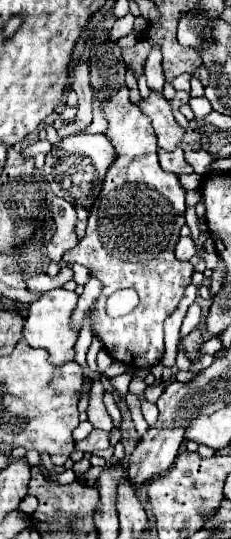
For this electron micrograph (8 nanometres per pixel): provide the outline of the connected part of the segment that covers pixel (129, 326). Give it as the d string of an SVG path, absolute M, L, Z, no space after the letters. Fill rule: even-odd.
M126 86L116 90L110 98L106 98L102 102L96 100L94 106L98 110L102 110L102 114L108 120L106 136L112 140L112 144L116 148L116 162L110 166L110 170L106 174L100 204L94 204L90 210L86 236L70 252L64 254L64 262L66 264L76 262L76 264L86 266L90 270L90 274L102 282L102 294L96 300L92 328L94 328L94 336L98 336L104 342L110 356L114 360L124 362L128 368L152 368L162 360L162 354L164 354L164 320L176 310L186 286L192 280L192 264L180 262L174 256L174 248L180 238L180 228L186 224L184 222L186 192L180 186L176 174L168 174L160 168L158 154L156 154L158 142L156 142L154 130L150 128L150 118L144 116L140 112L140 108L128 100ZM124 288L136 290L140 302L128 316L110 318L104 308L106 300L110 294L114 294L116 290L124 290Z

